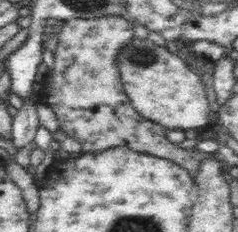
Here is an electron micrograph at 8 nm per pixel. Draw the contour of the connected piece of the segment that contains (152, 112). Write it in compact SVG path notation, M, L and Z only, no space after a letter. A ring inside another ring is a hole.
M135 37L123 46L117 55L117 68L121 72L120 84L126 88L129 101L137 113L168 129L203 129L214 120L209 107L203 78L189 69L187 63L170 53L166 47L155 45L149 39Z

